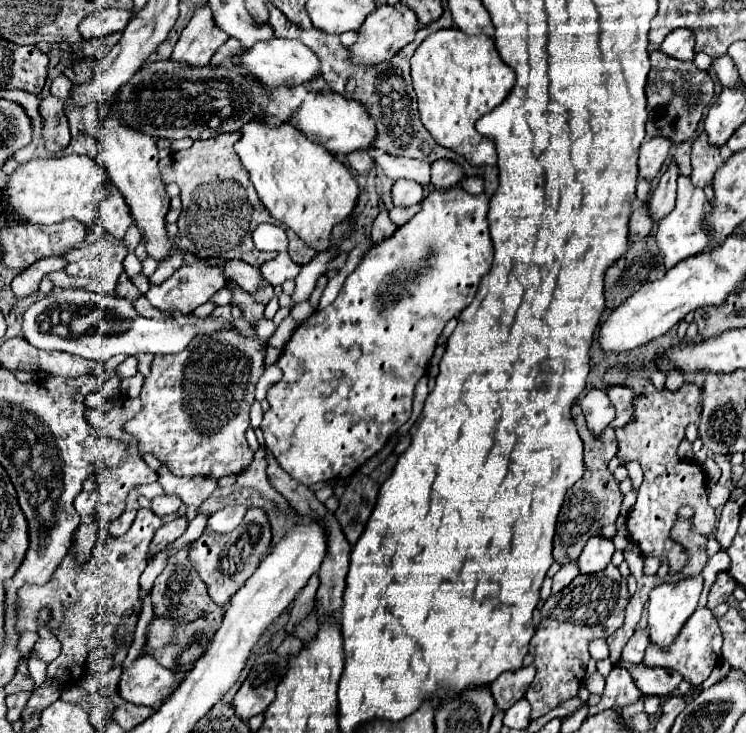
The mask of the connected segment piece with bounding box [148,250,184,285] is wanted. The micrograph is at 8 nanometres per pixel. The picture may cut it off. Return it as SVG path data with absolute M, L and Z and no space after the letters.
M176 250L170 257L159 263L157 270L148 279L152 285L161 284L183 265L184 252Z

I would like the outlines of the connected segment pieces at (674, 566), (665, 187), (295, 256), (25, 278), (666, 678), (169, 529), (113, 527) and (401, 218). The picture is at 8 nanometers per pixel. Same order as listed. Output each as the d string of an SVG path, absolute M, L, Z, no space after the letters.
M615 363L605 369L603 379L611 385L623 385L635 393L633 397L633 417L627 425L617 427L617 457L621 463L629 459L639 461L645 473L645 481L639 487L637 503L627 517L629 537L641 547L645 557L657 557L661 563L669 563L669 575L677 575L679 569L687 565L687 551L681 543L671 539L671 529L679 519L681 507L691 507L695 511L695 527L699 535L711 535L715 529L715 509L707 503L707 479L699 463L681 461L677 457L677 447L685 437L685 427L699 419L697 403L701 389L687 381L679 391L669 391L667 387L655 389L653 381L643 375L643 369L631 369L627 363Z
M673 159L667 167L667 171L663 173L657 189L653 191L653 195L649 197L649 209L651 215L655 217L655 223L667 215L667 211L671 211L675 207L675 195L677 195L677 177L679 177L679 165Z
M287 229L287 235L289 235L289 255L291 255L291 259L293 259L297 265L307 263L307 261L317 253L313 247L309 247L307 243L303 243L303 241L299 239L299 235L293 233L291 229Z
M55 257L55 259L39 259L35 265L31 265L29 269L25 269L21 275L17 275L13 281L11 281L11 291L17 299L21 297L29 297L33 293L37 293L39 289L39 283L41 279L51 273L51 271L59 271L67 265L67 261L63 257Z
M619 661L617 665L631 669L631 675L635 677L635 683L643 691L643 695L671 697L677 693L679 685L683 681L681 673L675 673L673 669L667 669L667 667L645 667L643 663L627 665L625 661Z
M177 517L177 519L173 519L171 523L161 525L161 527L157 529L155 537L153 537L153 543L151 543L151 557L153 557L155 553L159 553L167 543L175 541L177 537L181 537L181 535L185 533L185 529L187 529L187 523L189 523L189 521L187 521L185 517Z
M125 511L119 519L115 519L115 521L109 525L109 535L113 535L113 537L123 535L123 533L131 527L131 523L133 523L133 519L135 519L135 513L137 513L137 511Z
M415 205L415 207L393 207L393 209L389 211L389 217L391 217L391 221L399 227L399 225L407 223L415 213L417 213L417 205Z

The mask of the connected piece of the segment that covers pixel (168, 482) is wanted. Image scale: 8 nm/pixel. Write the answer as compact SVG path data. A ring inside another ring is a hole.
M161 463L161 467L157 469L159 483L165 489L165 493L177 493L183 499L183 503L187 505L185 517L191 521L197 515L199 503L203 503L205 497L209 497L215 491L217 483L207 481L205 477L177 477L167 469L169 467L165 463Z

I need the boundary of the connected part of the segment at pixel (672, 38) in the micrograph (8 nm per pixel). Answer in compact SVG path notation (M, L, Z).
M675 29L661 43L663 53L667 53L671 57L677 57L681 61L691 61L693 59L693 55L695 55L693 47L695 47L695 37L693 37L691 29Z

